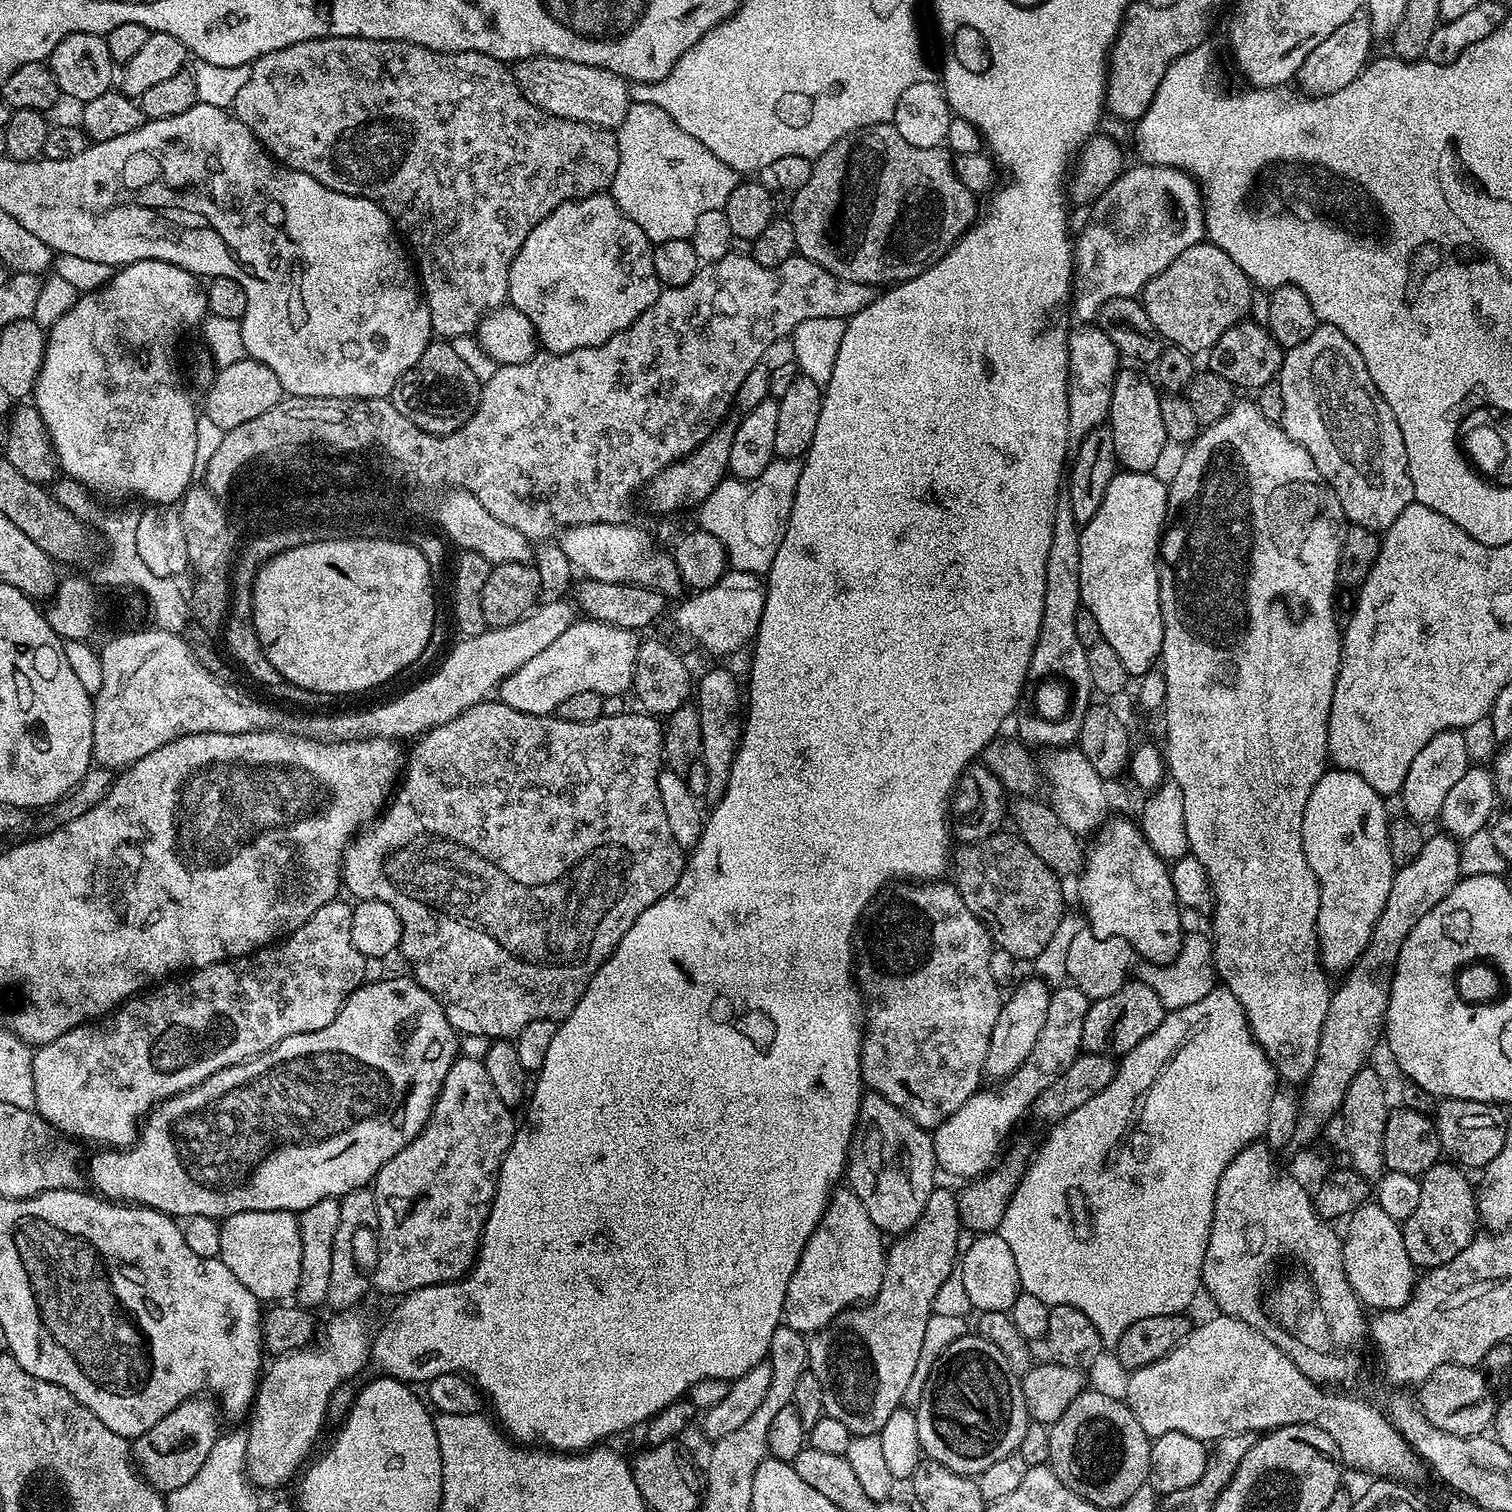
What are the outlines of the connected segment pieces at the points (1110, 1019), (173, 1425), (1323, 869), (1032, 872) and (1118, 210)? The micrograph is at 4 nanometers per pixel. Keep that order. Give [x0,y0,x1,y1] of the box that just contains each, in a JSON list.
[[1081,978,1166,1058],[131,1399,222,1494],[1302,767,1394,973],[954,830,1066,962],[1070,163,1206,322]]

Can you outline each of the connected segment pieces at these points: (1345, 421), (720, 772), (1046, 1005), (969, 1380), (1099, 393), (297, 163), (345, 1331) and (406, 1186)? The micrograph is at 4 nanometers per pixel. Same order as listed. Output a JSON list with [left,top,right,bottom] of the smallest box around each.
[[1278,323,1414,533],[694,668,744,802],[984,979,1053,1082],[914,1334,1030,1478],[1068,326,1122,438],[231,36,620,338],[246,1310,370,1489],[370,1055,518,1298]]

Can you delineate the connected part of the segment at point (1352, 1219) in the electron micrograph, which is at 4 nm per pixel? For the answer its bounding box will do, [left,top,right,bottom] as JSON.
[1342,1202,1418,1312]

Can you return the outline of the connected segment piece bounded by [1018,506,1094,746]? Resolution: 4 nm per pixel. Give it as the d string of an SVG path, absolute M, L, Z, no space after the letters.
M1057 507L1054 514L1054 534L1050 538L1050 555L1046 558L1046 598L1042 606L1042 626L1038 642L1028 667L1029 677L1063 680L1070 689L1070 714L1062 720L1042 720L1029 714L1020 724L1019 739L1029 746L1072 746L1080 739L1080 719L1094 696L1090 678L1088 649L1082 646L1074 621L1078 619L1080 603L1080 529L1071 507Z

